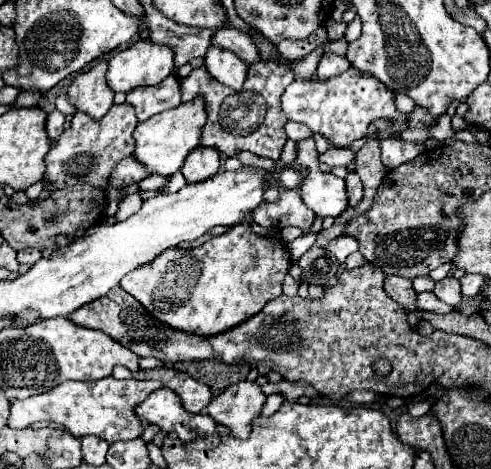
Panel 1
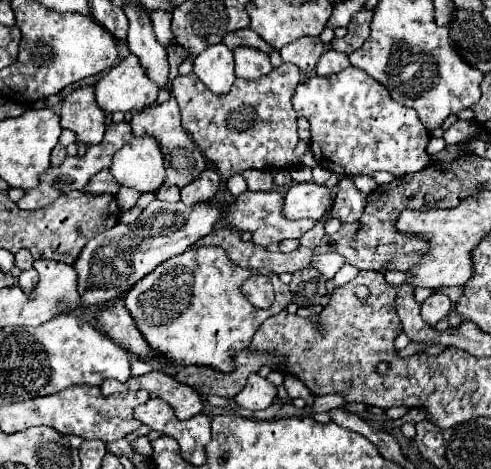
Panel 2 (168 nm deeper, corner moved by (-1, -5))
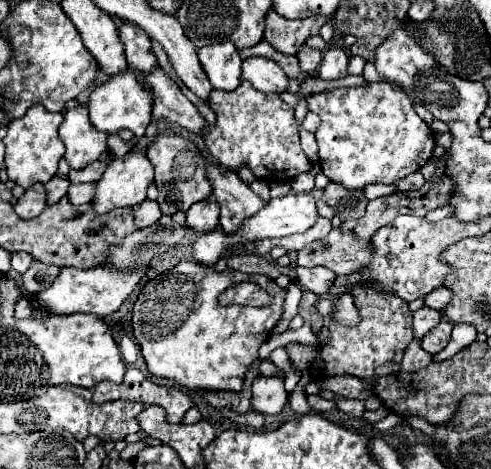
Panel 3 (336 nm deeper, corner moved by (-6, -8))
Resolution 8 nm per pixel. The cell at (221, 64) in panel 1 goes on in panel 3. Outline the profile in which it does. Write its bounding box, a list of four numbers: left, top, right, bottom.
[199,42,241,92]

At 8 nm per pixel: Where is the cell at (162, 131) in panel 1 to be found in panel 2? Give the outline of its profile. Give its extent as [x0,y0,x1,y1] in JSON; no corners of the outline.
[110,137,164,191]

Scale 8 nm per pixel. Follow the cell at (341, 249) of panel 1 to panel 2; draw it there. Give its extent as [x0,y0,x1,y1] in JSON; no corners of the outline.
[310,253,344,281]

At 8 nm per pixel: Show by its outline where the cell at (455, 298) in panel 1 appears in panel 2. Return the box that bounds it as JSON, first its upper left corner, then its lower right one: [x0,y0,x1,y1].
[420,293,452,327]

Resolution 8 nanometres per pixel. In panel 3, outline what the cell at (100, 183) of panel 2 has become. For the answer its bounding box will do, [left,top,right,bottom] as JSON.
[67,182,95,204]

